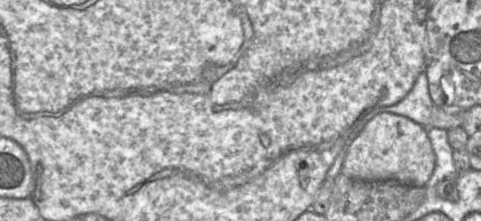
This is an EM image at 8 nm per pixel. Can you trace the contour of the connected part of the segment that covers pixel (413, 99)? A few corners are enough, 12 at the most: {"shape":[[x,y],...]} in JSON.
{"shape":[[423,70],[404,99],[360,121],[387,112],[430,127],[434,103]]}

